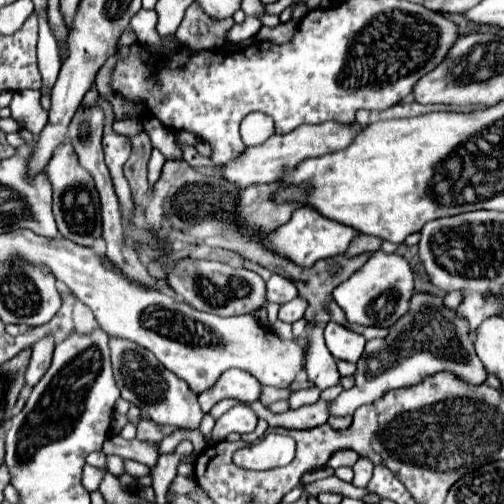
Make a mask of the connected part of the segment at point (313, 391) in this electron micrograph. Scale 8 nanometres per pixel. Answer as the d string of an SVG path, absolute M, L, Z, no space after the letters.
M317 387L299 389L299 391L295 391L295 393L289 397L289 405L291 405L291 409L297 409L297 407L303 407L303 405L313 405L313 403L317 403L317 399L319 399L319 389L317 389Z

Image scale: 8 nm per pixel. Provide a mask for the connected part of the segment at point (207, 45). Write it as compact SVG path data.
M191 5L175 33L177 41L193 51L205 49L205 51L215 51L223 47L223 37L225 33L231 29L235 21L233 19L221 19L215 21L211 17L207 17L199 5Z

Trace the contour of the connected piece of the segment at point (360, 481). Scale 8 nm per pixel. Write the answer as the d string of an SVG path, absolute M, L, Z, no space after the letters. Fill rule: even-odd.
M359 457L357 463L353 465L353 471L355 471L355 479L353 479L353 485L359 485L363 487L369 479L371 479L371 471L373 471L373 461L369 457Z

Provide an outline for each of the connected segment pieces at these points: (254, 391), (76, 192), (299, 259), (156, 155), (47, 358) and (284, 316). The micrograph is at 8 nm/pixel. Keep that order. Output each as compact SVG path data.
M231 369L219 377L215 387L199 395L199 405L203 413L207 413L221 399L237 399L241 403L253 403L259 397L261 397L261 383L245 371Z
M63 143L45 167L45 175L53 187L53 215L59 227L59 233L73 243L91 247L101 237L101 207L99 195L95 191L91 175L79 165L75 151L69 143Z
M303 205L301 209L297 209L293 213L293 217L281 225L277 231L269 233L265 237L265 245L281 255L285 255L287 259L299 263L299 265L313 265L315 261L319 259L327 259L327 257L333 257L333 255L339 255L339 253L345 253L347 247L351 245L351 241L361 235L357 229L349 227L349 225L343 225L343 223L337 223L333 219L327 219L323 217L319 211L315 211L315 207L311 205Z
M153 149L151 153L151 159L149 159L149 165L147 165L147 171L149 171L149 187L153 187L161 175L161 169L163 169L163 163L165 163L165 157L159 149Z
M45 335L43 339L39 339L33 345L31 363L29 363L29 369L27 369L27 385L29 387L33 387L45 375L45 371L49 369L53 347L55 347L55 341L53 341L51 335Z
M297 297L297 299L281 305L281 309L279 309L279 321L283 321L283 323L295 323L297 319L303 317L305 309L307 309L307 301L301 299L301 297Z

